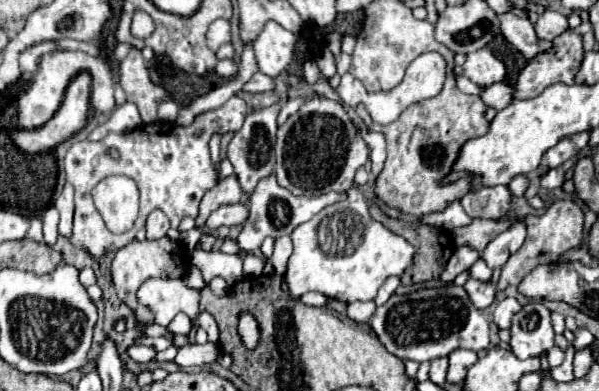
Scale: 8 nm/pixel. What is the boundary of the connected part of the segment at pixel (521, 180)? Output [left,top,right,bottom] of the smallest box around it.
[509,175,529,197]

